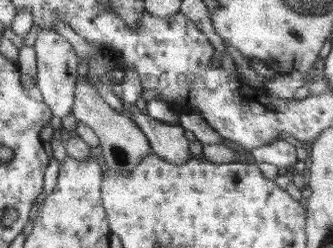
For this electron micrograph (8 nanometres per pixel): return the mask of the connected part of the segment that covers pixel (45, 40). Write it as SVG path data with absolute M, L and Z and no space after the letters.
M38 27L38 37L34 47L38 54L38 76L35 86L42 90L43 100L47 108L57 118L63 118L71 112L73 104L74 86L76 83L77 57L71 46L63 36L55 33L54 30Z

